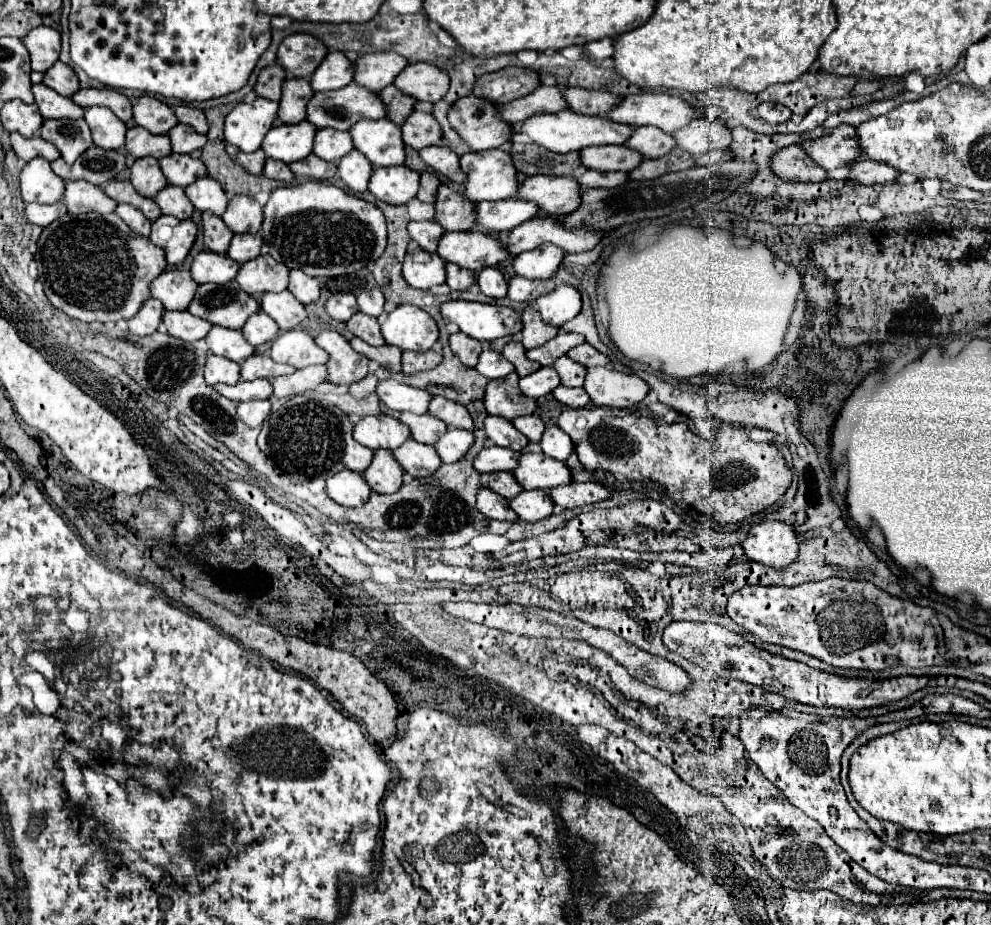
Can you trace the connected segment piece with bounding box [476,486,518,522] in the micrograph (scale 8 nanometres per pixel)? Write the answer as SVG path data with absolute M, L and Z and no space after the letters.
M486 486L478 490L476 506L490 520L508 520L508 522L516 522L518 520L518 516L514 516L514 512L508 508L508 500L502 498L500 494L492 492Z

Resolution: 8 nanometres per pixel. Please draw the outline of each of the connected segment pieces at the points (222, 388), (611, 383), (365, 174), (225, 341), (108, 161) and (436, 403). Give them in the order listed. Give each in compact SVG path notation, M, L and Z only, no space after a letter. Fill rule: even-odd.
M254 380L254 382L238 382L234 386L228 384L216 384L214 390L222 396L226 396L228 400L234 402L244 402L244 400L264 400L270 398L272 394L272 386L270 380Z
M588 368L584 390L596 406L628 408L648 394L648 384L634 376L612 368Z
M358 150L348 152L338 162L338 176L346 184L346 188L354 194L360 194L366 190L370 172L372 172L372 166L368 164L366 156L362 156L362 152L358 152Z
M212 326L204 340L206 340L208 350L212 354L224 356L224 358L234 360L234 362L246 360L256 350L254 346L250 346L244 340L244 336L242 336L240 330L228 330L228 328L222 328L222 326Z
M90 146L80 158L68 166L62 158L54 160L52 172L60 176L62 180L86 180L92 184L106 184L114 180L124 168L124 156L116 150L102 150L96 146Z
M442 396L432 398L428 414L442 420L448 428L462 428L462 430L472 430L474 428L466 408L462 408L462 404L454 404L452 400L446 400Z

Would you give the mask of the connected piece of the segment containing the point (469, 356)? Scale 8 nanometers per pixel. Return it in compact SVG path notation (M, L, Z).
M456 332L456 334L450 336L450 348L458 356L458 360L462 360L462 364L466 364L468 368L474 368L476 366L478 354L482 352L480 342L478 340L470 340L462 332Z

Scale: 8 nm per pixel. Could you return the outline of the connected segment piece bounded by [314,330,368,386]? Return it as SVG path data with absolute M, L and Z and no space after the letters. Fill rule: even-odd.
M324 330L316 338L316 344L324 348L330 358L326 362L328 378L326 382L336 386L348 386L360 382L368 372L368 360L362 354L356 354L348 340L344 340L338 332Z

